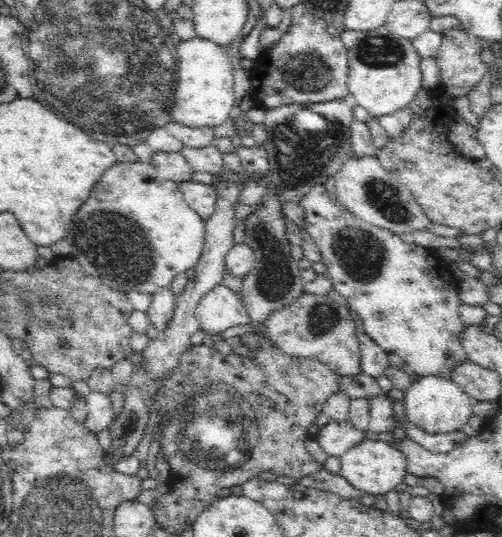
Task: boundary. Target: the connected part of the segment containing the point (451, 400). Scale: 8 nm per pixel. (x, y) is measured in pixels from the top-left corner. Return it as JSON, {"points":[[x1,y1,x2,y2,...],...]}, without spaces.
{"points":[[427,375,418,378,404,391,404,416,408,428,418,428,428,434,448,433,460,430,471,414,472,399,462,392,451,379]]}

